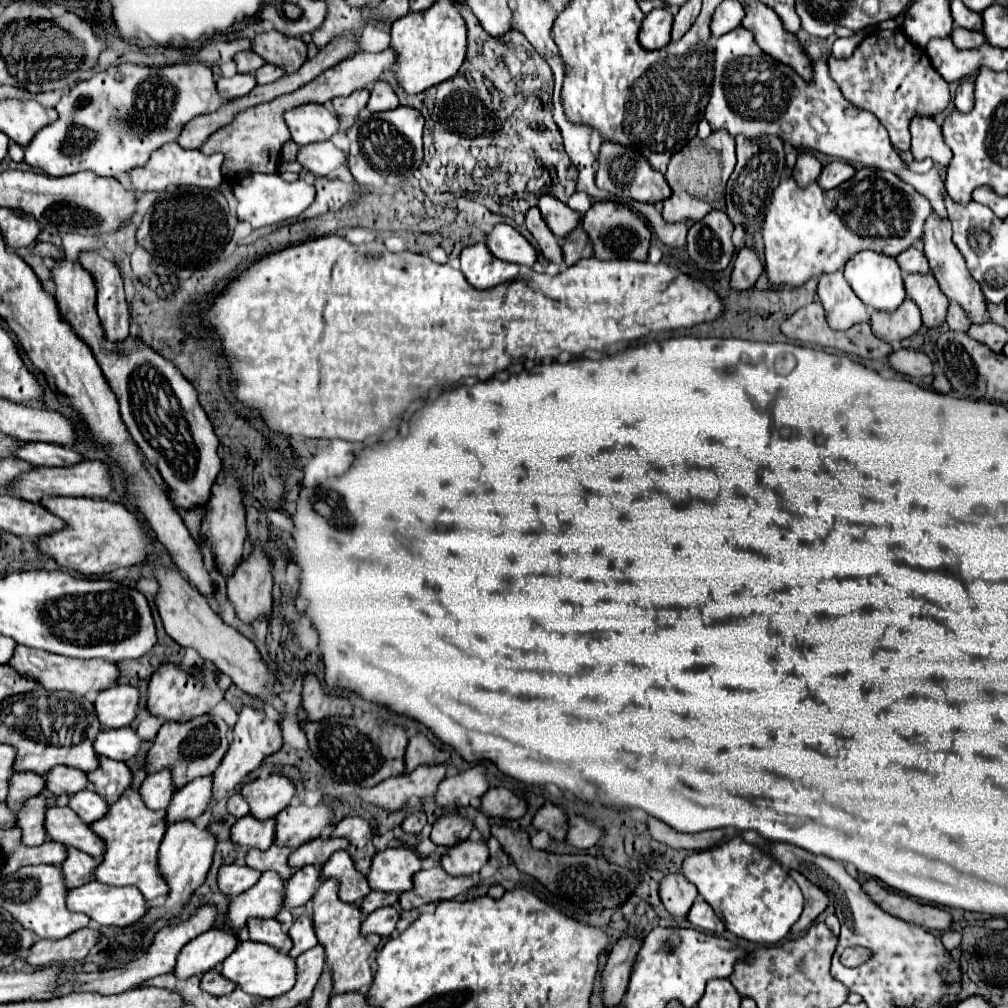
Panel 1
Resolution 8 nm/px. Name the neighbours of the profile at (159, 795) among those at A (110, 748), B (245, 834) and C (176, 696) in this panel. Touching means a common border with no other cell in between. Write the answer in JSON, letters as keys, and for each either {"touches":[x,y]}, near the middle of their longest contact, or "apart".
{"A":"apart","B":"apart","C":"apart"}

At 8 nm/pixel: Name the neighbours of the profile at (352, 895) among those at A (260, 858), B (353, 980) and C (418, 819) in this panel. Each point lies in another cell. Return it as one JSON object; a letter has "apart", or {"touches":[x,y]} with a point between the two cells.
{"A":"apart","B":{"touches":[337,892]},"C":"apart"}

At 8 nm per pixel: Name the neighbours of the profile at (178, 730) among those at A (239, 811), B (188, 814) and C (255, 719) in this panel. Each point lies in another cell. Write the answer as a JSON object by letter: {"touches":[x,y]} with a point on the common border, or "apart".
{"A":"apart","B":{"touches":[192,780]},"C":{"touches":[225,754]}}

